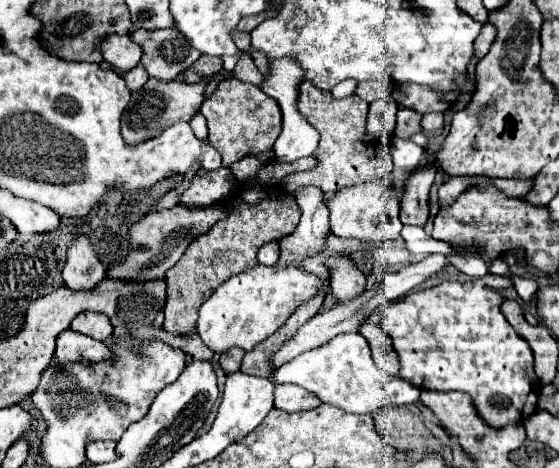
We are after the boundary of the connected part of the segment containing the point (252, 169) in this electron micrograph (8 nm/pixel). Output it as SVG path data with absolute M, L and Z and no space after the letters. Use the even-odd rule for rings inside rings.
M243 157L241 161L235 161L233 165L229 165L229 169L239 181L249 181L257 175L257 171L261 169L261 163L255 157Z

